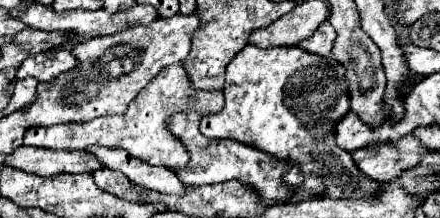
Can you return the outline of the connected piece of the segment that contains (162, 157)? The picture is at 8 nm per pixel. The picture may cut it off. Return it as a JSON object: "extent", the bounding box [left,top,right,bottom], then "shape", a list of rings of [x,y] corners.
{"extent":[23,63,223,169],"shape":[[[173,63],[159,71],[131,101],[127,113],[123,115],[105,115],[87,123],[67,123],[67,125],[55,125],[55,127],[33,127],[25,133],[23,143],[31,147],[43,147],[43,149],[83,149],[91,145],[103,145],[103,147],[117,147],[129,151],[133,157],[149,163],[149,165],[163,165],[169,169],[185,167],[189,161],[189,155],[185,147],[165,129],[165,117],[175,111],[197,111],[199,115],[207,115],[209,111],[221,111],[223,107],[223,93],[221,91],[197,91],[189,83],[189,75],[185,75],[185,69],[181,63]]]}

